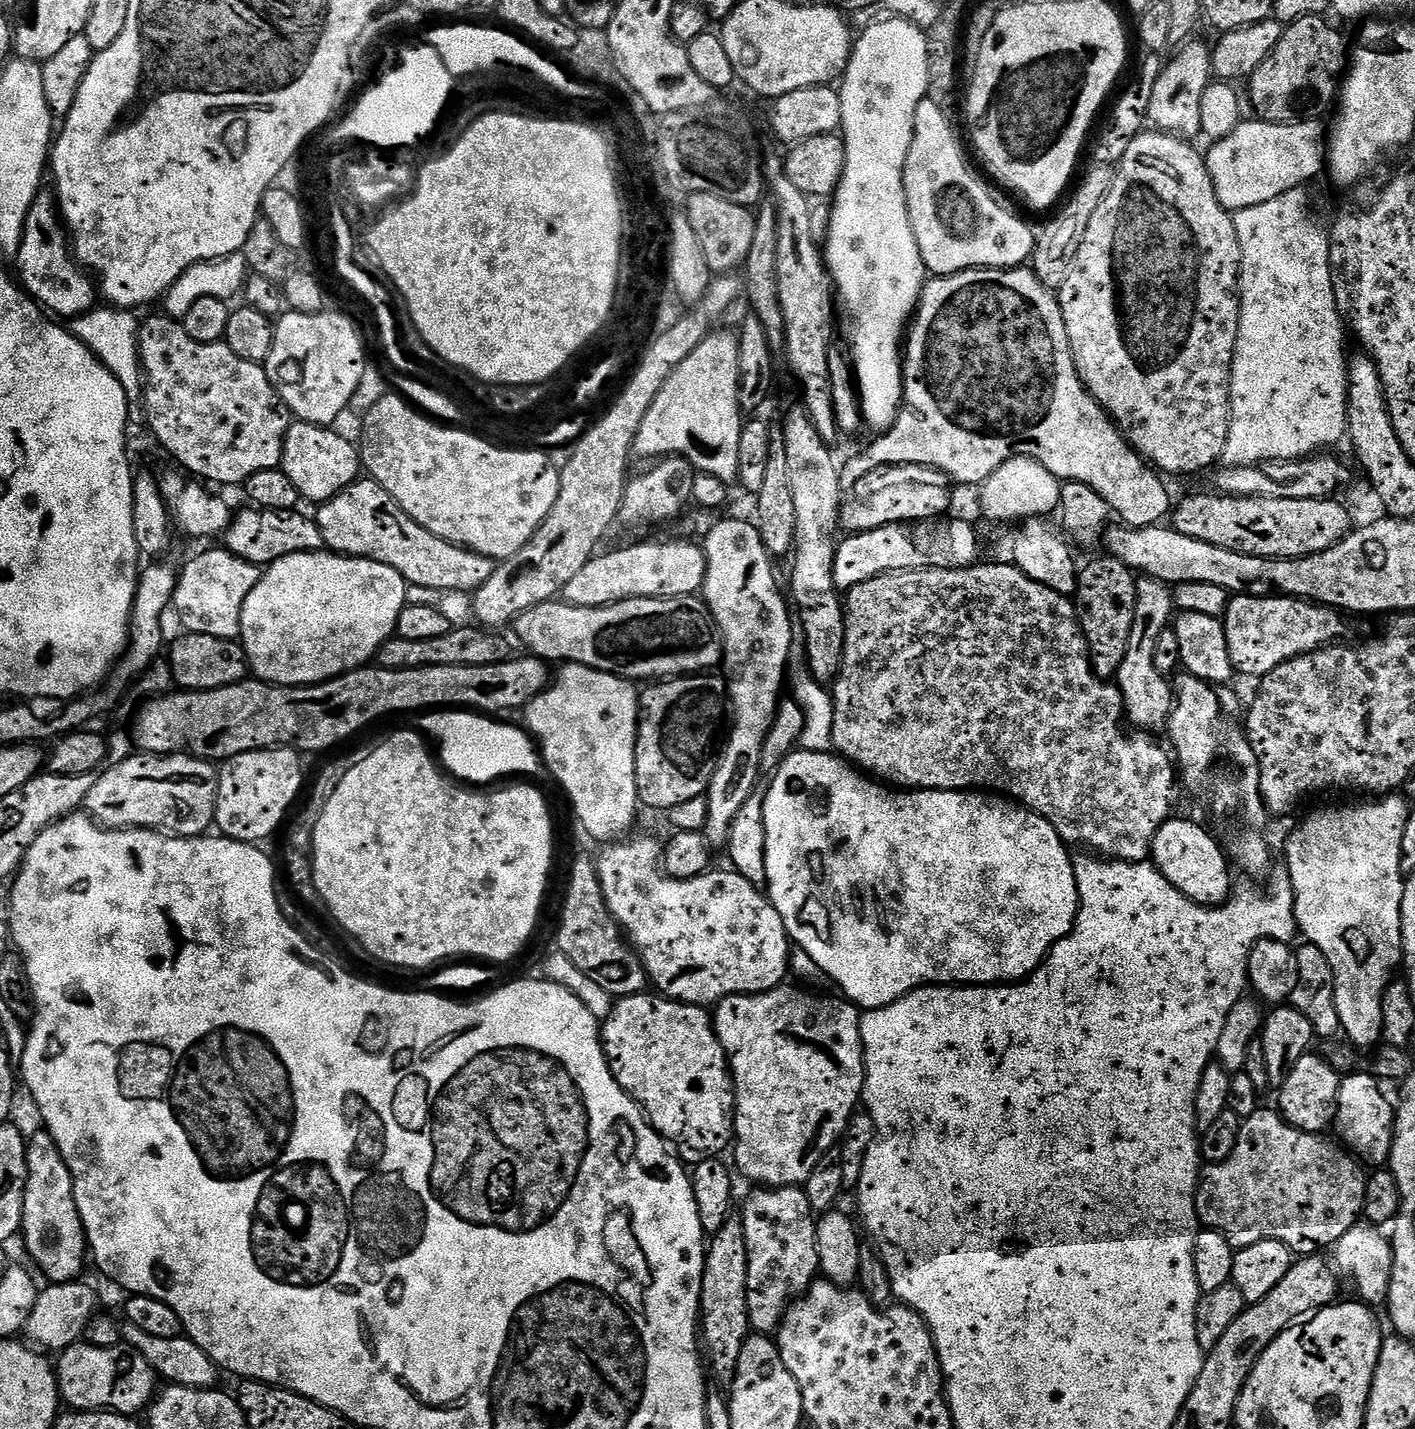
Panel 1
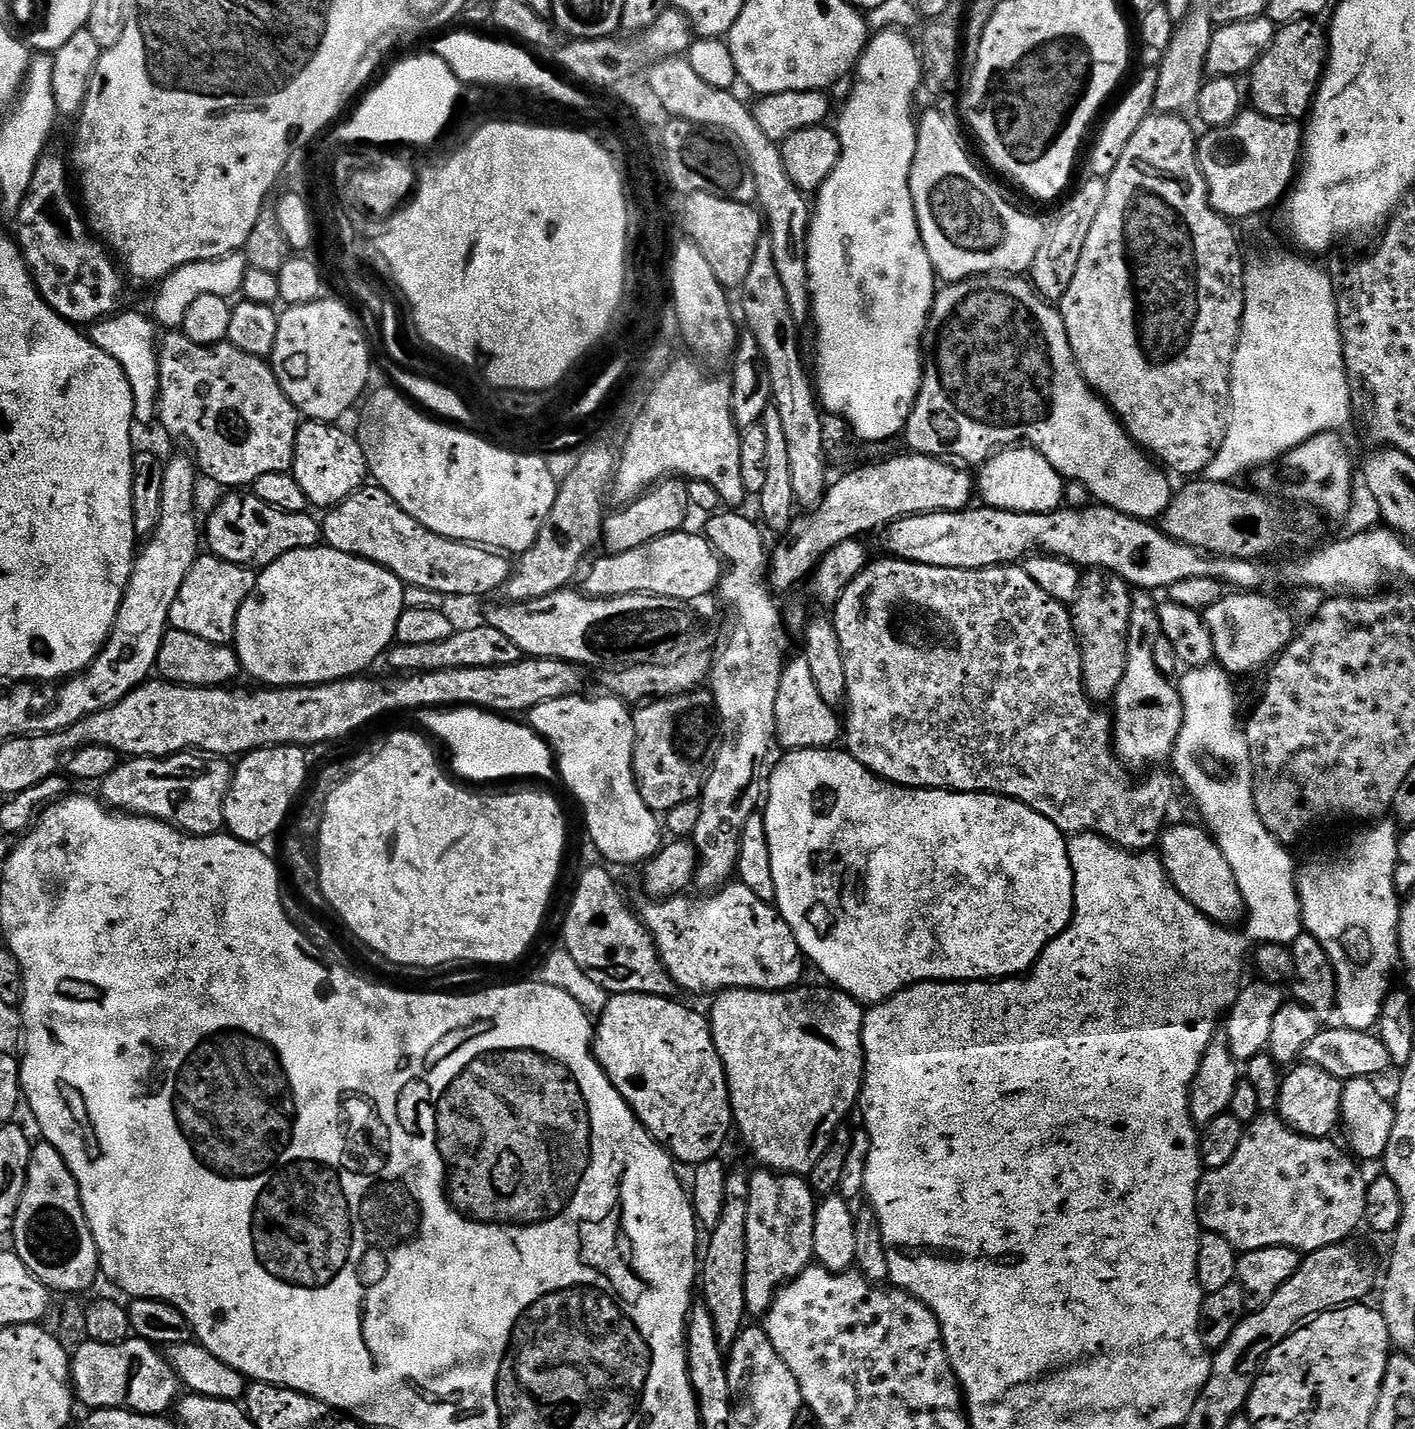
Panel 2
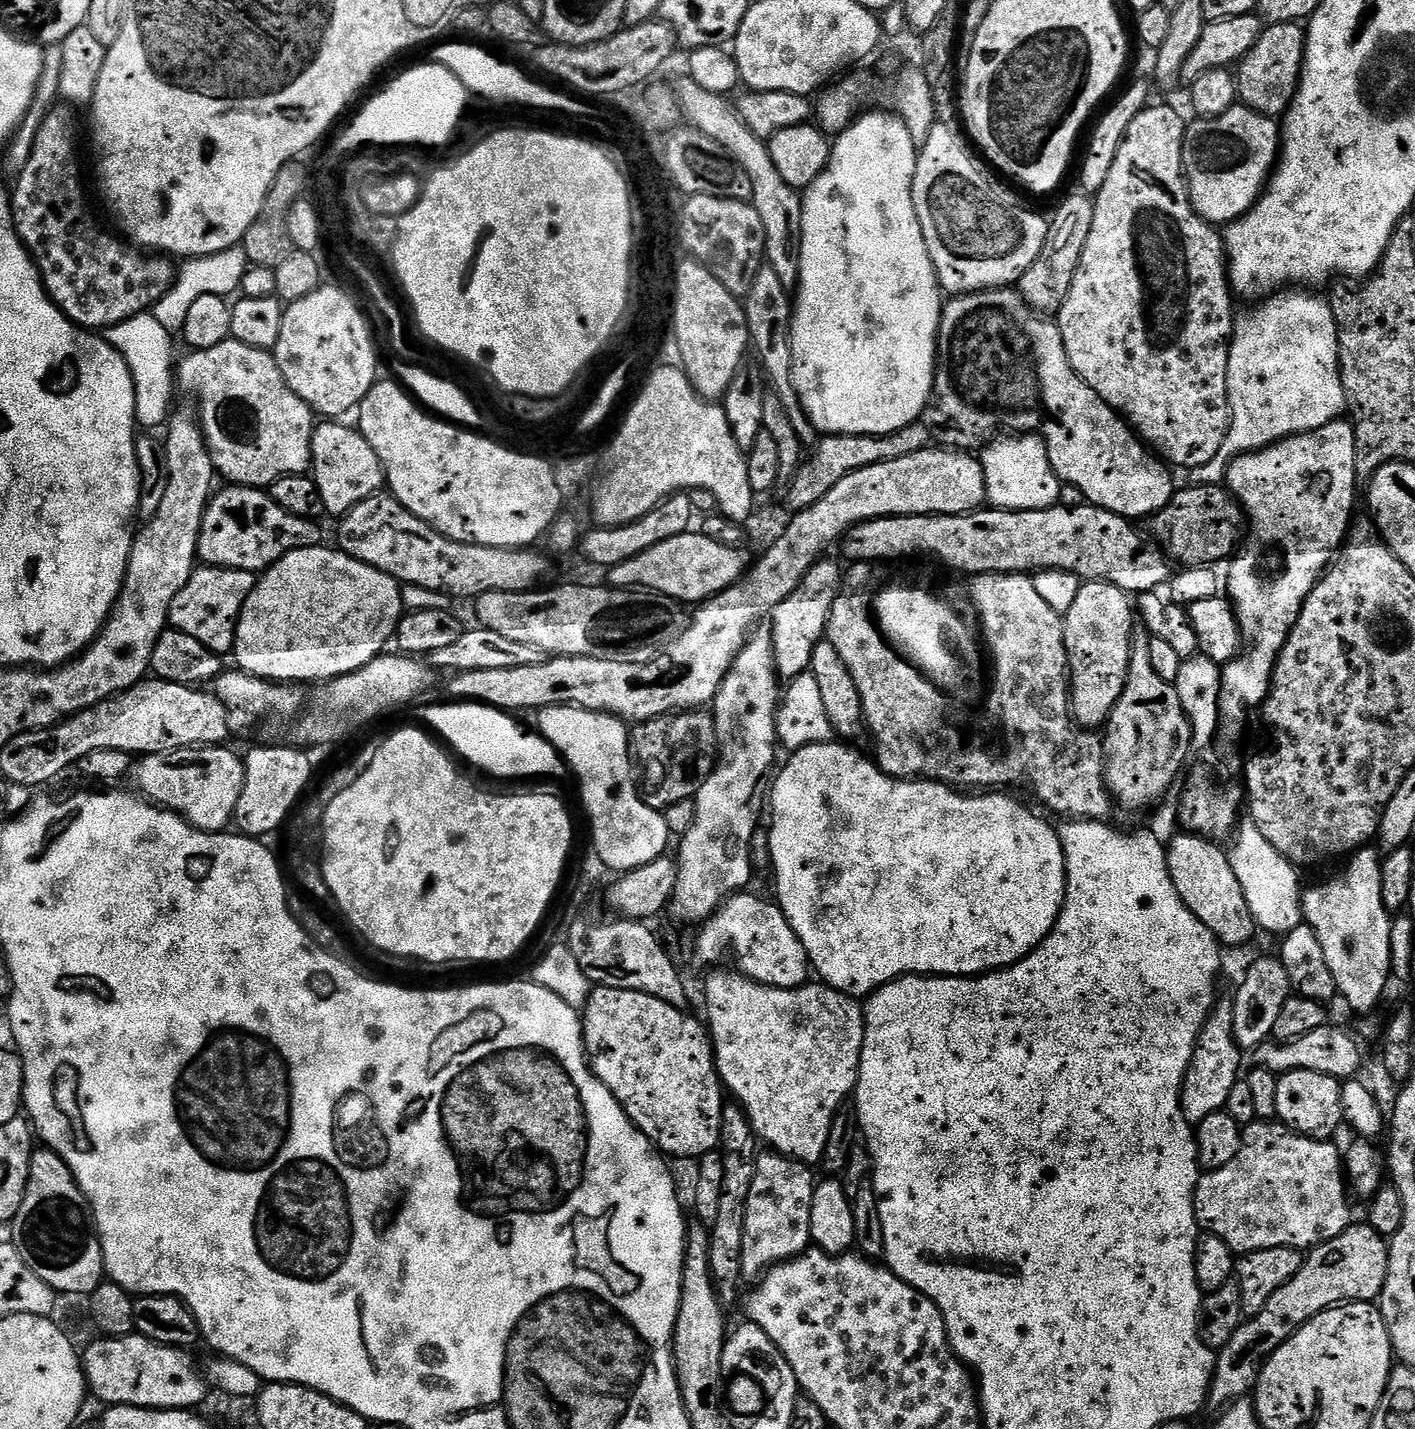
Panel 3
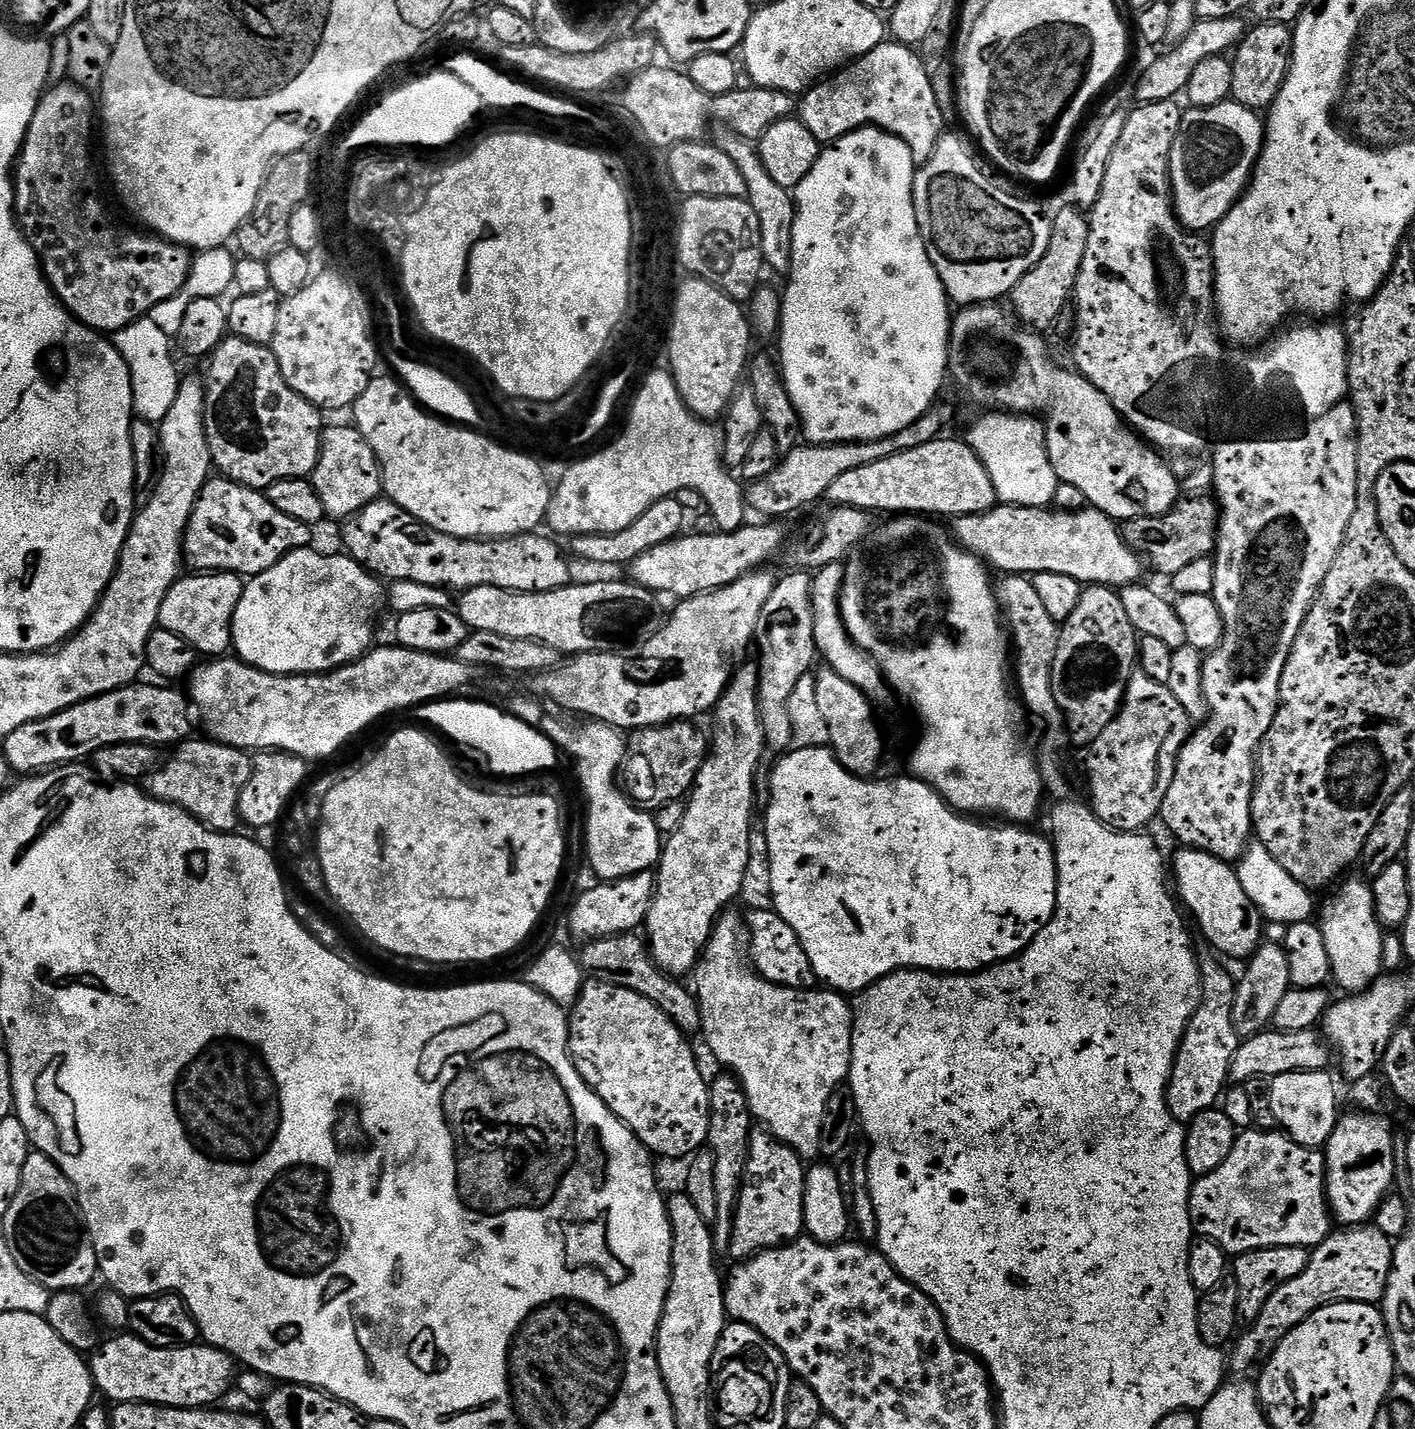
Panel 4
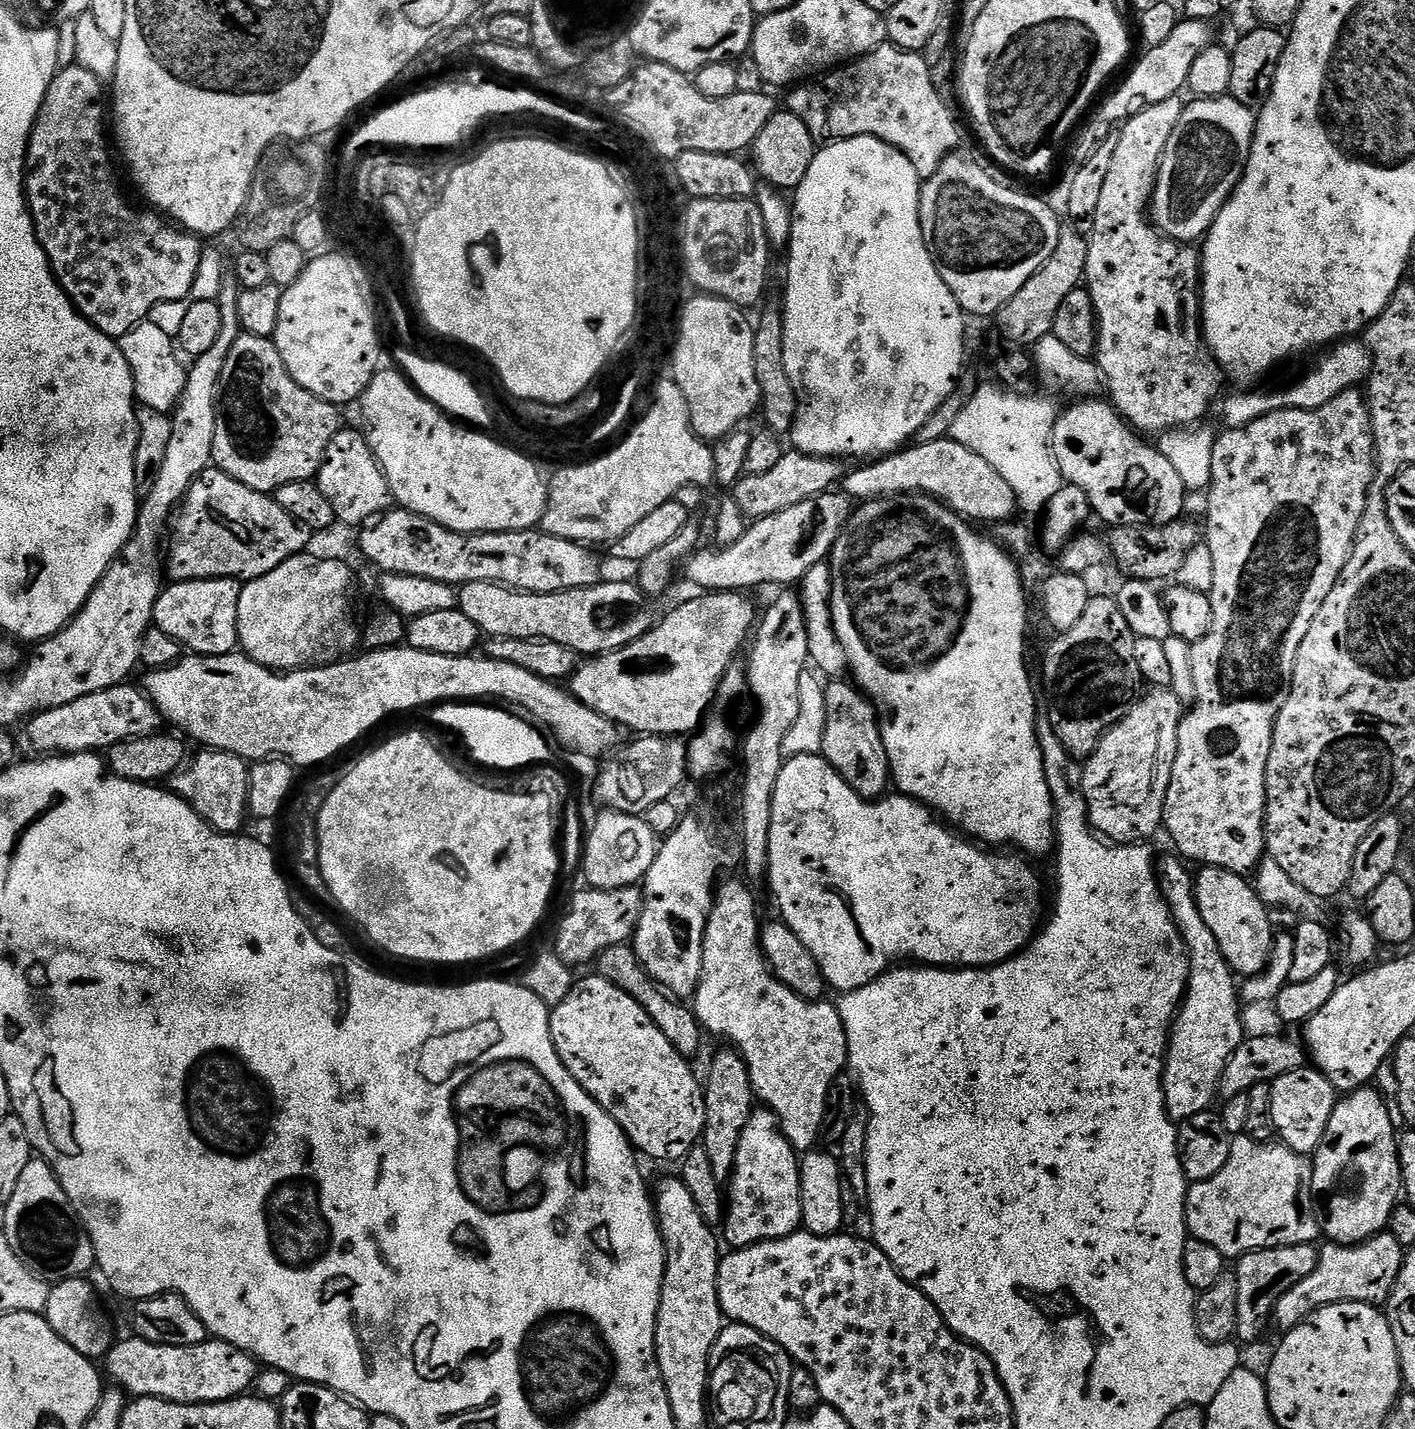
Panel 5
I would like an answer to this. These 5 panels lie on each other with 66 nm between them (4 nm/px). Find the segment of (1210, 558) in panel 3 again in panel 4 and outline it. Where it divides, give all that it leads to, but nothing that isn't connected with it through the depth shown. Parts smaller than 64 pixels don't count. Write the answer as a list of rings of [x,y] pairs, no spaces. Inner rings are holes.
[[[1192,494],[1161,516],[1123,521],[1122,531],[1124,541],[1146,561],[1149,569],[1157,568],[1164,578],[1171,578],[1190,566],[1190,562],[1207,560],[1215,553],[1216,538],[1220,535],[1220,505],[1211,495]]]

